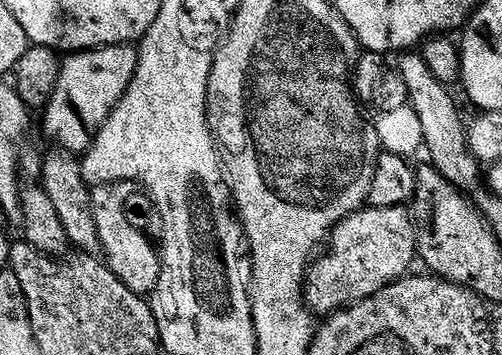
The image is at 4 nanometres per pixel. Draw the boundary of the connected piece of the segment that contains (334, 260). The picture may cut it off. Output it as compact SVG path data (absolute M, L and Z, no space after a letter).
M364 206L332 229L332 249L324 257L321 255L306 272L304 295L307 307L313 313L335 314L361 300L376 296L411 269L408 267L412 259L415 261L418 256L418 237L416 224L408 217L406 209L404 206Z

